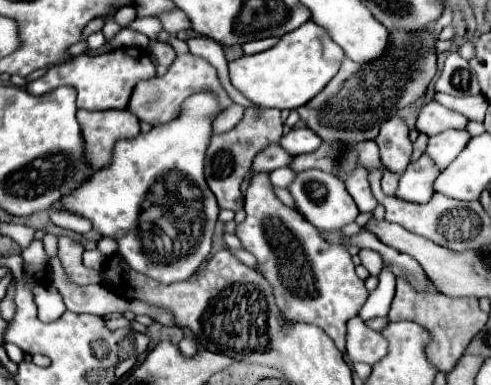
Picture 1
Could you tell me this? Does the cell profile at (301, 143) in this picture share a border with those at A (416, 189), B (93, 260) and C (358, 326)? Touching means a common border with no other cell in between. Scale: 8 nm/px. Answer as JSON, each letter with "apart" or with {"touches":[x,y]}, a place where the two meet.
{"A":"apart","B":"apart","C":"apart"}

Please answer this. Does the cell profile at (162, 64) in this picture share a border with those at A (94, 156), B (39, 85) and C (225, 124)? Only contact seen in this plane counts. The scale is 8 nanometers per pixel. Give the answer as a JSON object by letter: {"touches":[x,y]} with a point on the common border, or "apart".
{"A":"apart","B":{"touches":[152,61]},"C":"apart"}

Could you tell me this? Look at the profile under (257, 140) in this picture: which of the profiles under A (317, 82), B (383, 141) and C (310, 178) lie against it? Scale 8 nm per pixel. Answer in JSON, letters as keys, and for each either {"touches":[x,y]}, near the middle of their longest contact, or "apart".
{"A":{"touches":[270,107]},"B":"apart","C":"apart"}

